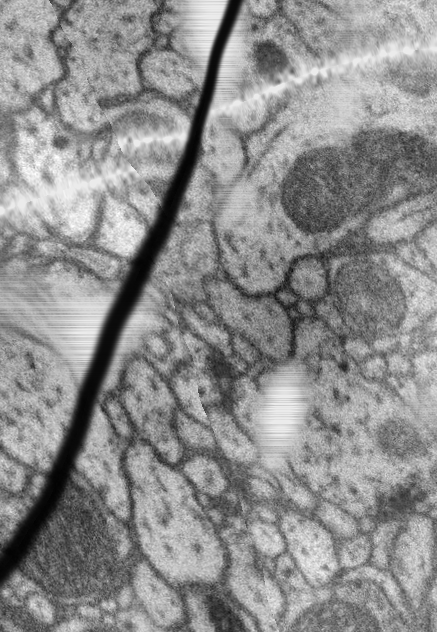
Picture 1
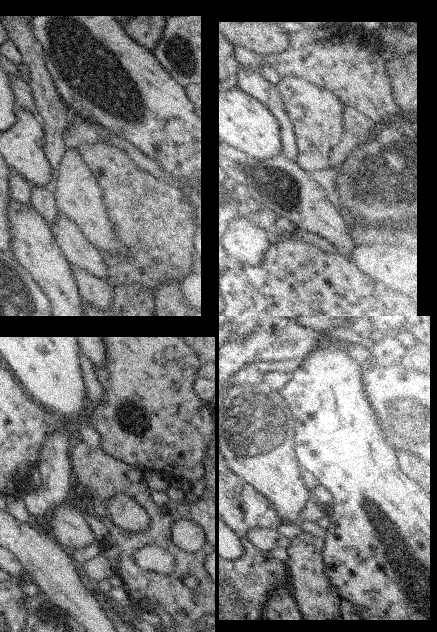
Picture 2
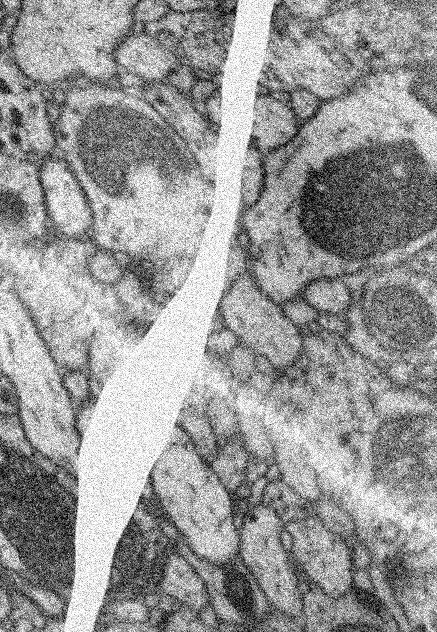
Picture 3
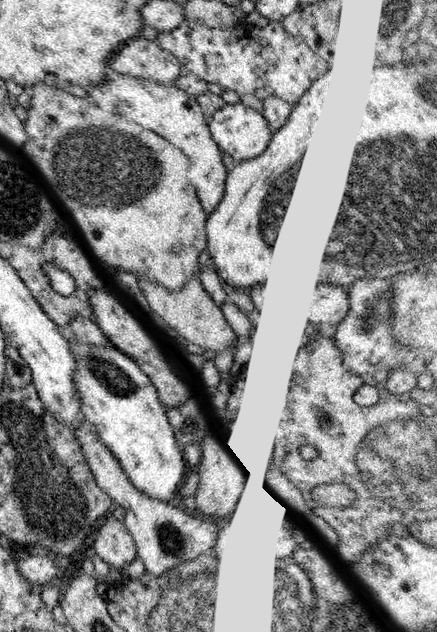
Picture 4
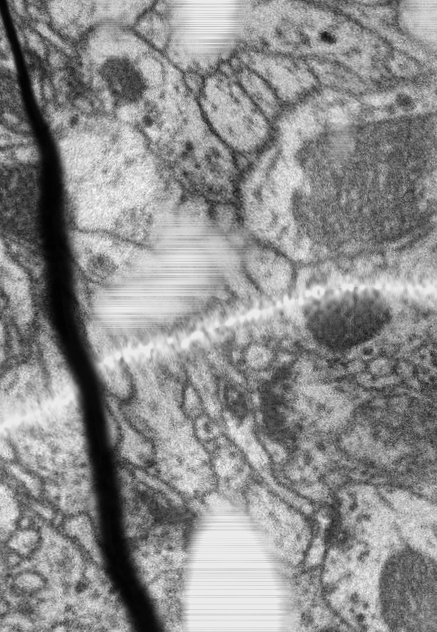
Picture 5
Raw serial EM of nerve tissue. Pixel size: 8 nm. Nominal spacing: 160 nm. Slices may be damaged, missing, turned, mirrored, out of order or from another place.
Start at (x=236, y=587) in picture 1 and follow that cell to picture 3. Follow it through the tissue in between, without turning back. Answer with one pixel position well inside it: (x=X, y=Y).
(x=259, y=543)

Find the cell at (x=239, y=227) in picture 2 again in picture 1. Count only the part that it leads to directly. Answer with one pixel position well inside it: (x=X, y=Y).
(x=308, y=279)

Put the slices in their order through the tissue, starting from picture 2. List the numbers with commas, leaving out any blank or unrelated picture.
2, 5, 4, 3, 1

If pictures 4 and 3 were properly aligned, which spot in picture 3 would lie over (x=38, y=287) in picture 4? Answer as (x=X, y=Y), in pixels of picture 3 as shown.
(x=34, y=306)

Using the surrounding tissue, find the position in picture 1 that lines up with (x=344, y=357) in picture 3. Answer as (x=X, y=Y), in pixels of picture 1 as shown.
(x=316, y=335)

